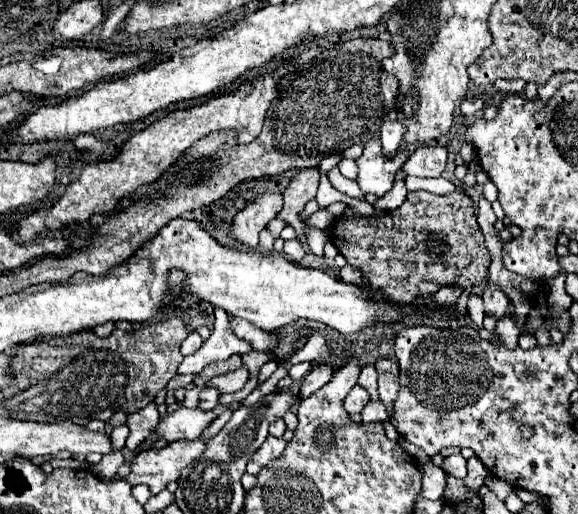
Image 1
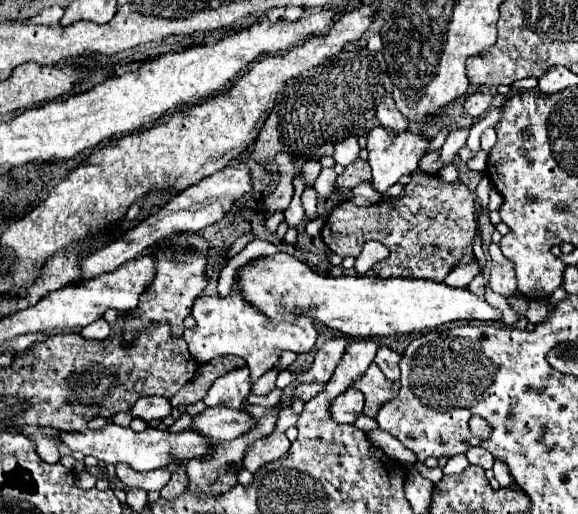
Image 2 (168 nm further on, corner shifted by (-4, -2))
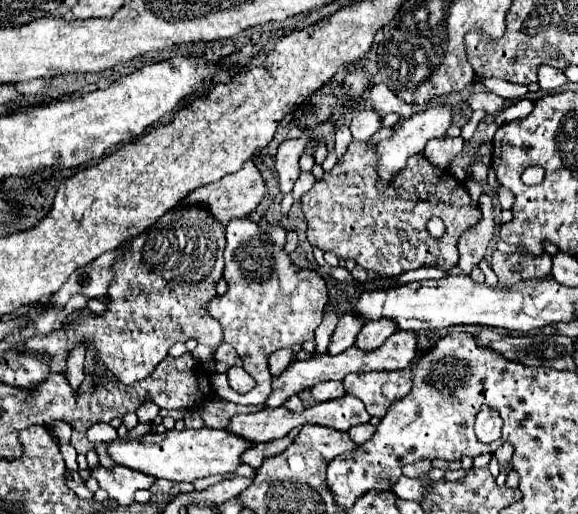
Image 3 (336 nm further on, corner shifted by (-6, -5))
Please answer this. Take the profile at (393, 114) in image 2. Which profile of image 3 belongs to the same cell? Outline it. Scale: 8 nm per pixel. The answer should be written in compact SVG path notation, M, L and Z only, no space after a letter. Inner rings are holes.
M378 83L378 85L374 85L374 87L370 89L370 103L372 103L374 111L376 111L380 117L384 117L384 115L388 115L388 113L398 113L400 119L408 119L408 117L412 117L412 113L414 113L412 105L400 101L384 83Z

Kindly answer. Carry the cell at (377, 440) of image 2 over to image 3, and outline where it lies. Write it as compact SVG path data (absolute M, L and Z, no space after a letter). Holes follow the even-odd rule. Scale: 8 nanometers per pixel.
M364 423L364 425L352 427L348 433L350 433L350 437L352 437L358 445L362 445L362 443L366 443L366 441L376 433L376 427L372 427L370 423Z

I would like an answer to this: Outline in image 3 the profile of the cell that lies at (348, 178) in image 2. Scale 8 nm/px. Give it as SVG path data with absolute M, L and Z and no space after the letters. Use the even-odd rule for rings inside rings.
M352 141L340 163L336 163L330 173L324 173L324 179L316 181L314 187L302 197L302 211L308 221L308 241L312 245L334 253L340 259L354 259L366 271L374 271L380 277L392 277L420 267L436 267L450 273L458 265L456 245L460 233L474 227L480 217L480 207L470 199L466 185L454 179L448 169L430 165L420 153L420 157L412 157L412 161L408 161L404 173L400 173L392 185L384 185L380 177L376 177L374 145L368 147L368 143L358 141ZM432 217L440 217L446 225L446 233L440 239L432 237L426 229Z

